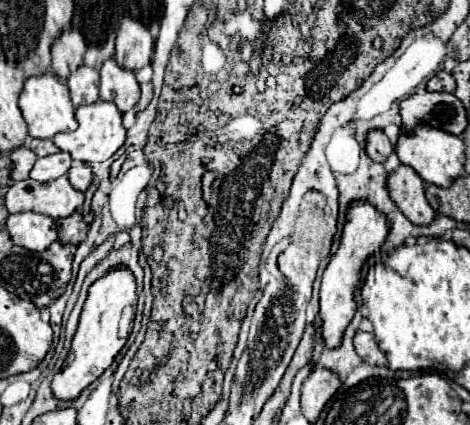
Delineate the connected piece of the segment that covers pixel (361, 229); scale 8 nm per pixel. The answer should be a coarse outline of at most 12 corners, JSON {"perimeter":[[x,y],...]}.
{"perimeter":[[350,205],[342,243],[324,269],[320,319],[326,349],[342,345],[356,313],[362,265],[388,221]]}

